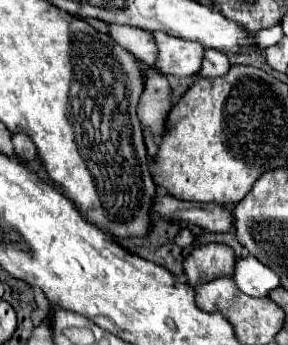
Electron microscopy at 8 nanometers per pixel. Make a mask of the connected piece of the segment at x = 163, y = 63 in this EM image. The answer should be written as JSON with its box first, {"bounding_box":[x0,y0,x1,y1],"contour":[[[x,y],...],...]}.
{"bounding_box":[154,32,206,78],"contour":[[[162,32],[154,34],[158,44],[158,62],[156,66],[164,74],[172,74],[178,78],[192,78],[200,72],[202,58],[206,48],[200,42],[186,42]]]}

